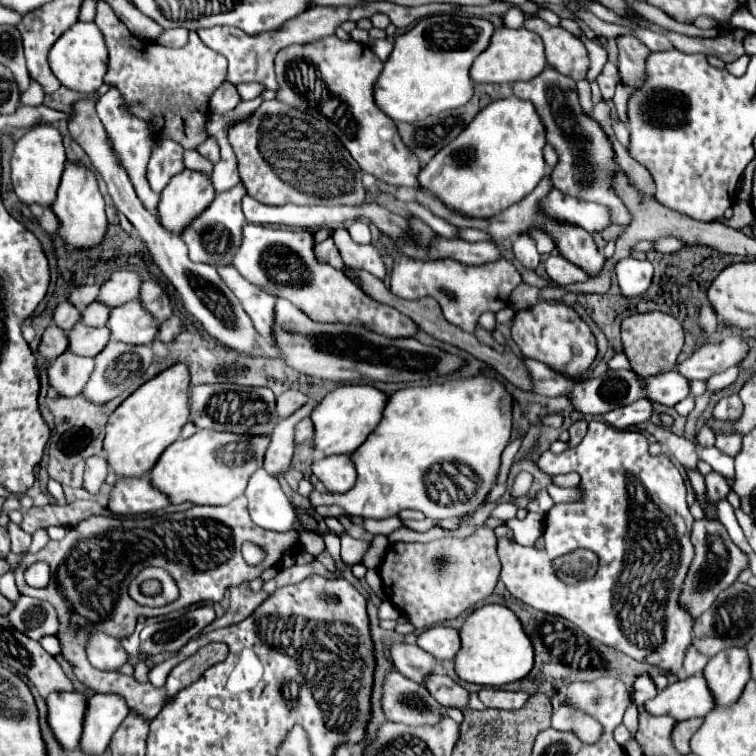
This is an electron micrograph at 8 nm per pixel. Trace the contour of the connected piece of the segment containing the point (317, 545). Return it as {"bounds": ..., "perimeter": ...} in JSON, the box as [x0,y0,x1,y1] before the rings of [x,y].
{"bounds":[293,522,325,557],"perimeter":[[[294,522],[293,528],[300,533],[300,545],[303,551],[312,554],[314,557],[318,556],[325,550],[325,544],[319,535],[304,531],[298,524]]]}

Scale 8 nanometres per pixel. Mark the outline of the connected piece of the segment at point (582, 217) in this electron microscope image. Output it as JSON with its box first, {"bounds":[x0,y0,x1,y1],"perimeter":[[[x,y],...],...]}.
{"bounds":[542,189,610,233],"perimeter":[[[552,189],[546,199],[542,199],[542,209],[558,221],[570,221],[580,225],[588,233],[602,231],[610,225],[608,211],[604,207],[588,201],[578,201],[556,189]]]}

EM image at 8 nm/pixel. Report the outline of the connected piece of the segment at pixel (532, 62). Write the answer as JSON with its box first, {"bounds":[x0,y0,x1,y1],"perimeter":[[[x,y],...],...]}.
{"bounds":[470,27,546,83],"perimeter":[[[498,27],[490,39],[490,45],[476,57],[470,77],[474,83],[516,83],[528,81],[542,73],[546,67],[546,55],[542,39],[528,29]]]}

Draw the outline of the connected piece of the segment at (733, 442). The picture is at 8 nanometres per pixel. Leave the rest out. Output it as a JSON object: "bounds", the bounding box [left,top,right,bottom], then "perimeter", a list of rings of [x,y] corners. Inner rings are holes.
{"bounds":[714,433,742,457],"perimeter":[[[716,433],[714,447],[728,457],[736,457],[736,453],[740,453],[740,441],[742,437],[738,433]]]}

